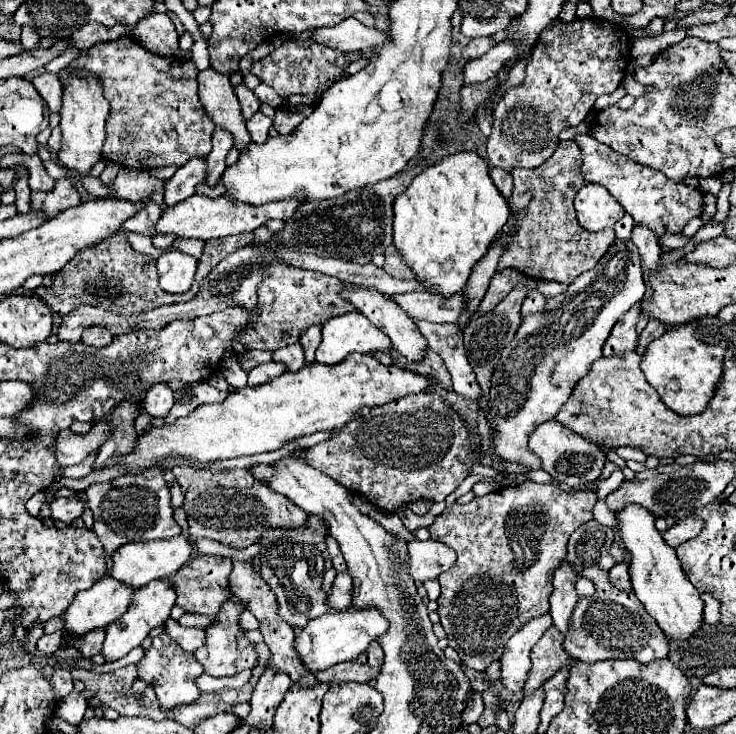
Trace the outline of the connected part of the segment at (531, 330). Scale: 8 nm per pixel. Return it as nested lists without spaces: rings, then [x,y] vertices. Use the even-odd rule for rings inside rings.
[[[615,240],[615,244],[605,252],[601,262],[593,270],[583,272],[565,292],[553,296],[547,300],[543,312],[529,314],[523,318],[517,334],[509,342],[509,346],[501,352],[501,366],[493,372],[491,378],[491,396],[489,396],[489,408],[493,410],[493,424],[495,424],[495,452],[501,460],[513,460],[513,462],[525,462],[525,466],[537,470],[541,468],[539,458],[529,452],[527,440],[533,430],[553,418],[557,410],[567,402],[569,394],[573,392],[573,386],[587,376],[591,364],[599,360],[603,354],[603,344],[609,338],[611,328],[615,322],[631,308],[635,306],[645,294],[645,282],[639,268],[639,252],[633,242]]]

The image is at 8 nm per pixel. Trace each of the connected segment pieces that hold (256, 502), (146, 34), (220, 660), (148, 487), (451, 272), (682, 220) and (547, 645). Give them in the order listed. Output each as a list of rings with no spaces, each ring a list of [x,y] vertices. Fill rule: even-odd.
[[[175,466],[173,474],[185,494],[185,514],[189,534],[193,540],[211,538],[231,548],[247,548],[273,526],[293,528],[305,522],[307,514],[301,512],[289,498],[269,490],[265,484],[253,480],[249,470],[195,470],[189,466]]]
[[[153,14],[143,18],[137,26],[133,26],[131,36],[153,54],[163,54],[171,60],[183,60],[179,50],[179,36],[167,14]]]
[[[231,596],[227,602],[223,602],[221,612],[217,614],[217,622],[207,628],[207,644],[195,652],[195,658],[203,664],[203,670],[209,676],[221,678],[221,676],[235,676],[239,672],[243,672],[245,668],[253,668],[257,664],[257,654],[253,650],[253,644],[243,636],[241,626],[237,624],[239,614],[243,612],[241,602],[237,602],[235,596]]]
[[[149,470],[149,474],[139,474],[139,476],[119,476],[111,482],[93,484],[85,490],[85,496],[87,504],[95,514],[93,532],[101,540],[107,554],[113,554],[113,550],[129,542],[161,540],[181,534],[179,524],[173,520],[171,494],[167,482],[163,480],[161,470]],[[125,508],[133,508],[133,516],[123,514],[127,512]]]
[[[459,152],[445,156],[441,162],[423,170],[419,178],[413,178],[411,186],[397,196],[393,210],[395,248],[403,256],[403,262],[413,270],[415,278],[423,282],[431,294],[439,294],[443,298],[449,298],[463,290],[469,280],[471,268],[485,256],[495,236],[503,230],[511,216],[509,202],[501,196],[501,192],[489,178],[487,162],[475,152]]]
[[[589,134],[577,136],[575,142],[579,142],[579,148],[583,152],[583,166],[581,166],[583,178],[587,182],[605,186],[609,194],[623,206],[623,210],[633,216],[635,224],[653,230],[657,238],[661,238],[663,234],[681,234],[691,218],[701,216],[703,194],[699,192],[699,188],[671,182],[665,174],[649,166],[629,162],[629,158],[621,158],[621,154],[613,154],[609,146],[601,146]]]
[[[551,626],[533,648],[531,662],[533,668],[529,672],[529,682],[525,684],[523,694],[535,692],[555,672],[559,672],[561,668],[569,668],[573,664],[573,658],[563,648],[563,634],[555,626]]]

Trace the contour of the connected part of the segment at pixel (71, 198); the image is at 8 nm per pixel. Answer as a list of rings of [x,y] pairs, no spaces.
[[[67,178],[65,182],[63,180],[55,182],[55,188],[51,192],[31,192],[31,210],[49,212],[51,218],[79,204],[81,204],[81,196]]]

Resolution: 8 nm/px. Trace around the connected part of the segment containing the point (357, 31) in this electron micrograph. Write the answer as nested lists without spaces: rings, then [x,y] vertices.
[[[347,18],[331,28],[313,30],[313,42],[341,50],[341,52],[369,52],[385,44],[385,32],[367,28],[355,18]]]

